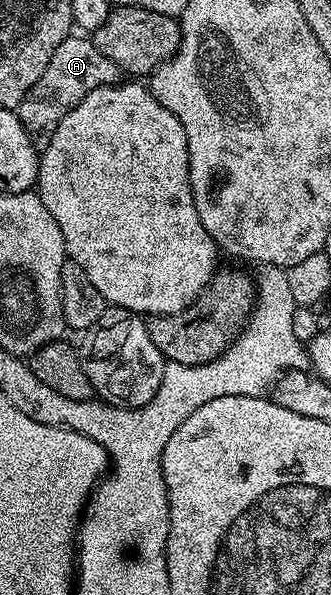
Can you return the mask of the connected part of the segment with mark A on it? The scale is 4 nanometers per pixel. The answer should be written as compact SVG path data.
M71 36L64 39L60 48L52 52L52 60L48 60L44 76L40 76L36 84L32 84L24 100L20 100L16 107L20 124L24 124L24 132L28 132L32 144L36 147L44 148L50 143L60 120L64 120L64 116L68 116L68 112L72 112L72 108L76 108L76 104L80 104L80 100L88 96L88 92L123 81L123 70L112 64L112 60L108 60L108 56L104 56L100 48L96 48L93 40L86 36L78 37L82 38Z

